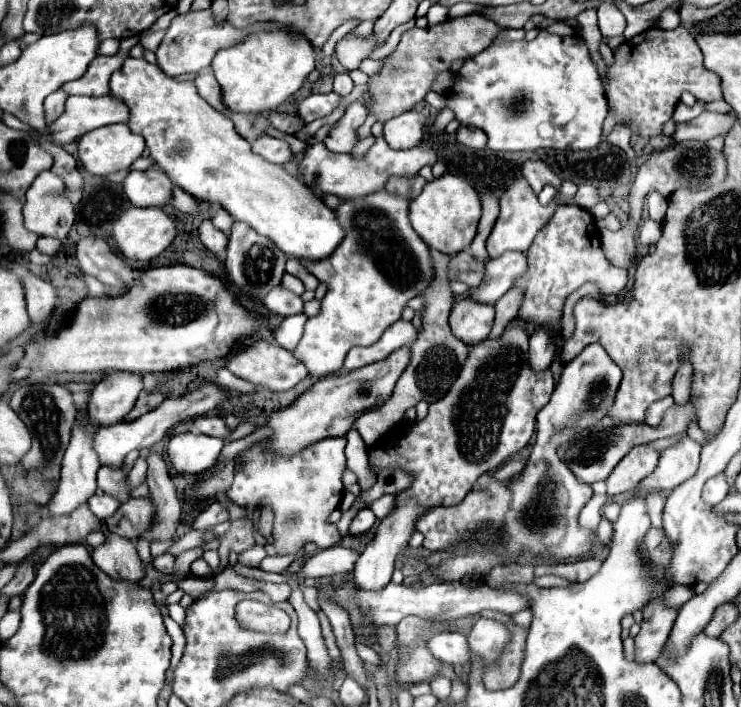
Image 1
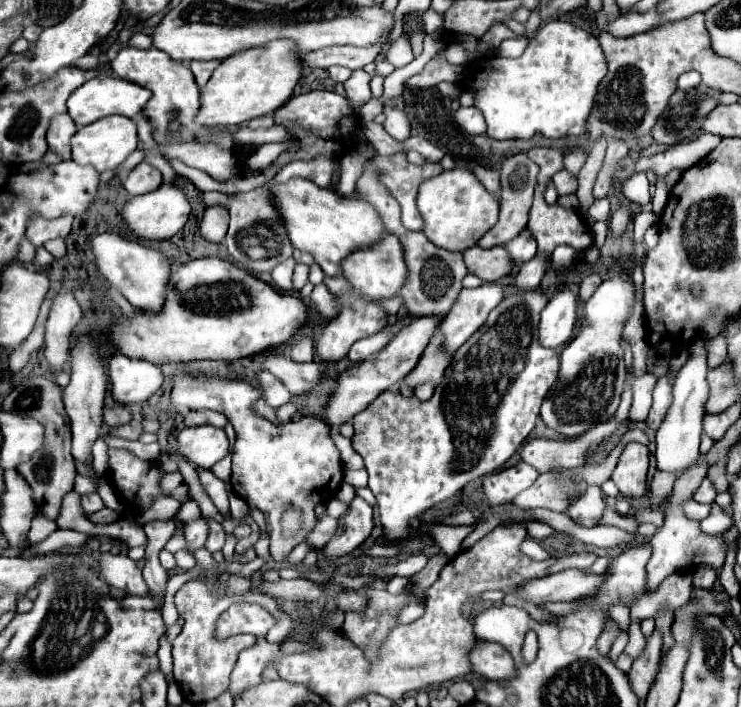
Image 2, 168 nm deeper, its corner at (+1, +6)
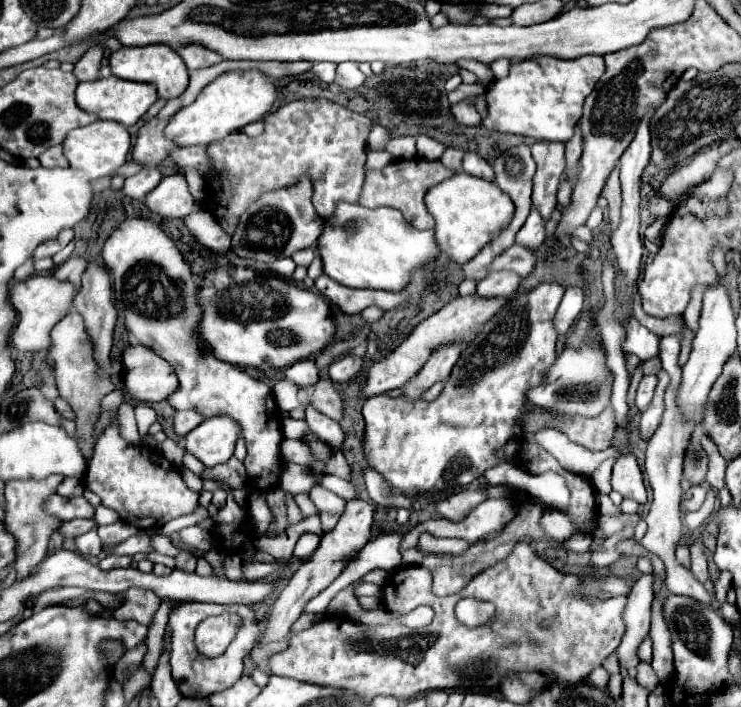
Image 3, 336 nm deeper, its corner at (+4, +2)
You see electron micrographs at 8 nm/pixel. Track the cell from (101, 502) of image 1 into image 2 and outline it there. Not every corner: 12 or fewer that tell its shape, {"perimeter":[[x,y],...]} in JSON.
{"perimeter":[[98,493],[82,495],[84,513],[104,509]]}

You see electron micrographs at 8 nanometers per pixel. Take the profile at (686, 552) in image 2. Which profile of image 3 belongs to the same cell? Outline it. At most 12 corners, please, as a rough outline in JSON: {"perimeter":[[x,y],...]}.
{"perimeter":[[641,575],[623,613],[619,663],[635,667],[649,635],[653,575]]}

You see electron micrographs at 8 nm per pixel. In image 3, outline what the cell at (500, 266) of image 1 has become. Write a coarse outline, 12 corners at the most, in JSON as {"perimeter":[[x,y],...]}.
{"perimeter":[[531,211],[515,243],[537,251],[545,241],[545,219]]}

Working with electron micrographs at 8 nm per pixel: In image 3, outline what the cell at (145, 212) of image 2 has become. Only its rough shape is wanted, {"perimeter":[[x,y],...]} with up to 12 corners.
{"perimeter":[[183,175],[163,177],[145,197],[149,213],[183,219],[193,197]]}

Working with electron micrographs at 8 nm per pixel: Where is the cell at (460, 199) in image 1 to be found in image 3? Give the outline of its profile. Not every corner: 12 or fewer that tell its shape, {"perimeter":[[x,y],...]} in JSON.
{"perimeter":[[469,173],[431,187],[435,241],[457,265],[511,219],[495,183]]}

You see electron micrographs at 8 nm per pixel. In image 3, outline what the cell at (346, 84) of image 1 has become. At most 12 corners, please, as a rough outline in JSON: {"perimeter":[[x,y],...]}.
{"perimeter":[[315,63],[313,73],[325,81],[335,81],[335,63]]}

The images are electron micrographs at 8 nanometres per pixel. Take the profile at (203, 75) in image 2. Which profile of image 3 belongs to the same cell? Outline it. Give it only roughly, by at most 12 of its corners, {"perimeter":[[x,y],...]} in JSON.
{"perimeter":[[199,45],[177,49],[189,73],[223,61]]}

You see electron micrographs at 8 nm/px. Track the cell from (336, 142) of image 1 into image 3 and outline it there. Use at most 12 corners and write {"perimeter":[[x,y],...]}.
{"perimeter":[[339,63],[335,83],[343,89],[359,89],[365,75],[355,63]]}

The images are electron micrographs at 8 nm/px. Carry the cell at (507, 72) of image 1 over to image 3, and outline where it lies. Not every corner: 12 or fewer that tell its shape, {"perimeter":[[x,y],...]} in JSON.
{"perimeter":[[537,55],[487,89],[485,129],[569,141],[601,55]]}

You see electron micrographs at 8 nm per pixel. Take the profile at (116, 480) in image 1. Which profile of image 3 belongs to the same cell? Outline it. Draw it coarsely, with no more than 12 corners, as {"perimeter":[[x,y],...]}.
{"perimeter":[[145,403],[135,407],[139,435],[155,423],[157,415]]}

